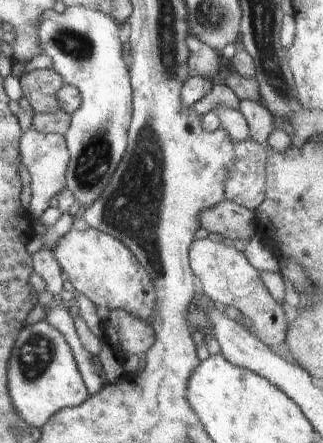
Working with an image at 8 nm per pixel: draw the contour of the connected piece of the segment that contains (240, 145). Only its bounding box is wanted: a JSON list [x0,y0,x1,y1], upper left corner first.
[225,139,268,211]

